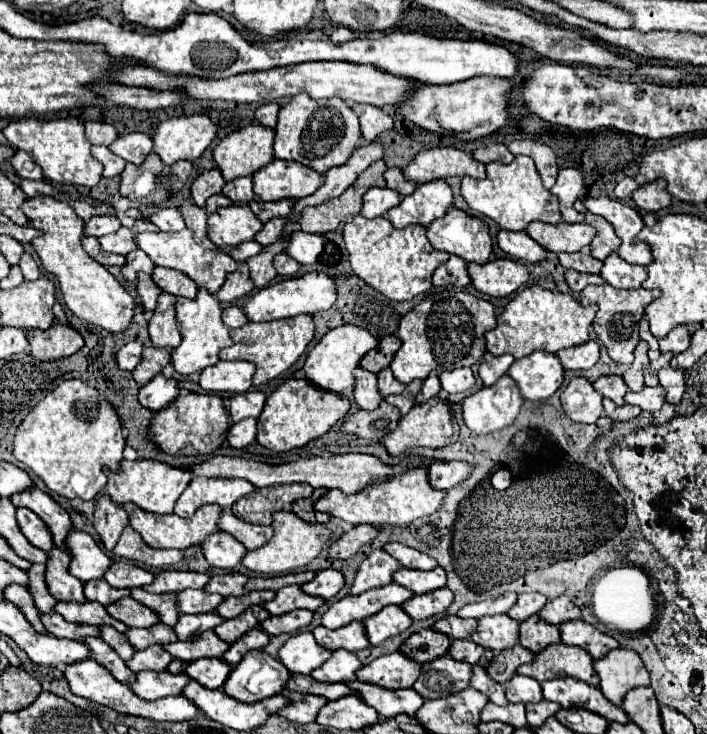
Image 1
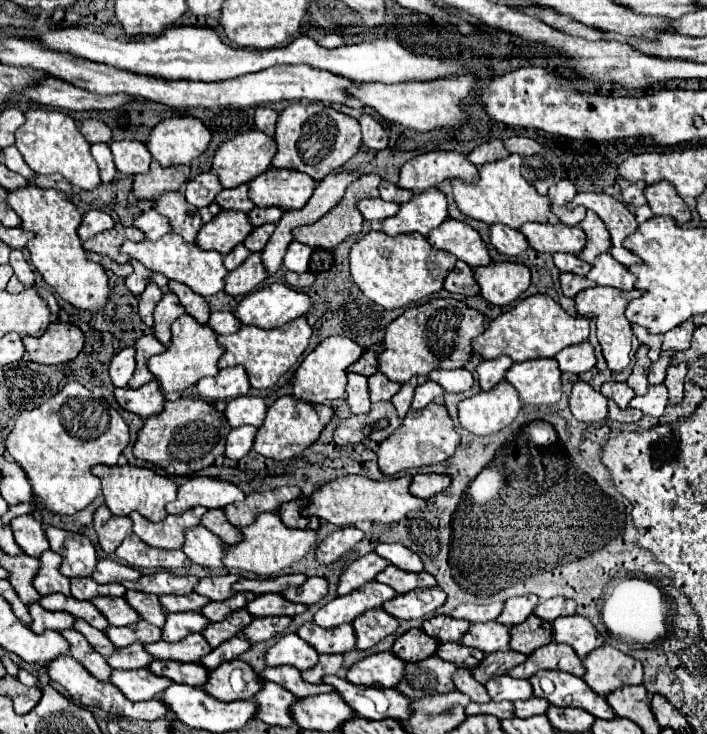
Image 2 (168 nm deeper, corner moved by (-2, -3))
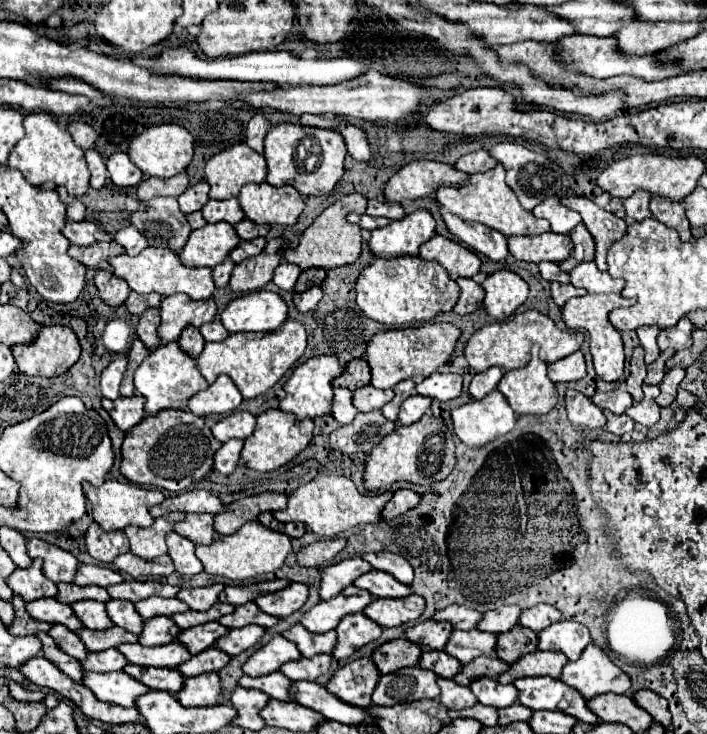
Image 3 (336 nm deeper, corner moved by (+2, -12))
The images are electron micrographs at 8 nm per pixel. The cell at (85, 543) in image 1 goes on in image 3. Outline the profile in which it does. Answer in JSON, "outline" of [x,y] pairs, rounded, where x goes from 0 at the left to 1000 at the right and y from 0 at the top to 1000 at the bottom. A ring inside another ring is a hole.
{"outline":[[[45,733],[40,736],[40,757],[42,760],[59,760],[62,763],[62,771],[59,771],[59,779],[68,790],[74,793],[102,793],[105,790],[105,779],[110,774],[110,763],[82,747],[82,744],[74,744],[62,736],[54,736],[54,733]]]}

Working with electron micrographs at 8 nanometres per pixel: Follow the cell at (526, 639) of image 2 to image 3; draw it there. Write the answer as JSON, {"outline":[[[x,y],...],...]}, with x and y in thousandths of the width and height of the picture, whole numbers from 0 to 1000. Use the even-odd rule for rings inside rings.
{"outline":[[[730,850],[730,856],[724,856],[724,858],[713,861],[713,864],[704,864],[702,869],[704,869],[702,894],[707,899],[713,899],[716,905],[724,905],[736,894],[755,888],[758,877],[761,877],[758,861],[736,853],[736,850]]]}

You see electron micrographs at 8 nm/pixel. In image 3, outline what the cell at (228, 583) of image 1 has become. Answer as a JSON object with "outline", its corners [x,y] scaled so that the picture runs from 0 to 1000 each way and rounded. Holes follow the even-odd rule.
{"outline":[[[300,796],[291,801],[257,801],[249,815],[257,817],[260,823],[269,826],[269,831],[280,831],[289,834],[294,831],[300,823],[306,823],[308,809],[317,804],[314,796]]]}

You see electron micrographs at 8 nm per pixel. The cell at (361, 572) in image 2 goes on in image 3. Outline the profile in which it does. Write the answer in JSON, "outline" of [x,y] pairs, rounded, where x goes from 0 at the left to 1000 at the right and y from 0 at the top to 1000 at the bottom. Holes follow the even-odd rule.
{"outline":[[[492,760],[478,768],[461,771],[453,782],[453,815],[464,817],[481,807],[481,801],[489,801],[492,796],[501,796],[501,790],[512,782],[526,777],[526,771],[512,760]]]}

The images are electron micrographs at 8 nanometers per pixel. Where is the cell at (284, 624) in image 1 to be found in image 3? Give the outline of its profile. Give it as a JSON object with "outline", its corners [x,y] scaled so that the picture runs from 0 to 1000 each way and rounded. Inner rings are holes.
{"outline":[[[368,853],[334,856],[334,858],[325,858],[320,866],[308,869],[306,872],[306,883],[320,888],[322,894],[337,894],[348,883],[359,880],[371,866],[373,866],[373,856],[368,856]]]}

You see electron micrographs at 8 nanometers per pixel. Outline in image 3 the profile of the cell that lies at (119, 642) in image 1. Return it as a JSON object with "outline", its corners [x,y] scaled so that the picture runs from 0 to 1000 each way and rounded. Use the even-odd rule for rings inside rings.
{"outline":[[[74,850],[74,856],[68,858],[68,866],[82,877],[82,883],[88,888],[93,888],[96,894],[102,894],[107,899],[116,899],[124,891],[124,886],[113,875],[113,869],[102,858],[96,858],[96,856],[85,853],[85,850]]]}

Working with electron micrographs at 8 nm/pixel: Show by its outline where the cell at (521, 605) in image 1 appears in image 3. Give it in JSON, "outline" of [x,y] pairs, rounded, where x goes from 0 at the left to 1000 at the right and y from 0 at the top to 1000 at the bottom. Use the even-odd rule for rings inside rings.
{"outline":[[[707,826],[702,831],[690,831],[682,837],[676,858],[696,861],[696,864],[710,864],[719,861],[733,850],[736,828],[733,826]]]}

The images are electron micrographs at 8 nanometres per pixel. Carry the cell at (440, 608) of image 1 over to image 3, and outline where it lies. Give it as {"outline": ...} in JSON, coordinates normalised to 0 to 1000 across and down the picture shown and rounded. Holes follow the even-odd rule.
{"outline":[[[580,809],[571,815],[529,815],[515,837],[537,853],[566,853],[571,847],[588,845],[600,831],[600,815]]]}

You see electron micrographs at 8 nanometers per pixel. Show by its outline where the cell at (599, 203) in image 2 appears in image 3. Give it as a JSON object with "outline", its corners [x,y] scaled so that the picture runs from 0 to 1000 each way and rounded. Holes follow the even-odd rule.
{"outline":[[[806,267],[806,270],[792,270],[792,275],[809,286],[815,286],[823,294],[826,308],[832,311],[832,316],[837,319],[840,330],[843,330],[843,349],[840,349],[840,360],[846,362],[846,368],[857,371],[857,341],[860,332],[866,332],[866,327],[874,327],[877,322],[883,322],[885,313],[885,302],[871,297],[866,289],[843,281],[837,272],[832,270],[820,270],[820,267]]]}

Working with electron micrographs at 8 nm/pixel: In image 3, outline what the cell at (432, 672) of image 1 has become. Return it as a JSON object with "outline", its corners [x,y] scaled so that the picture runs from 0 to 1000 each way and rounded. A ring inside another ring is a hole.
{"outline":[[[594,907],[566,910],[563,916],[537,921],[532,940],[526,943],[526,956],[535,962],[554,962],[571,954],[620,951],[622,937],[617,932],[617,918],[597,913]]]}

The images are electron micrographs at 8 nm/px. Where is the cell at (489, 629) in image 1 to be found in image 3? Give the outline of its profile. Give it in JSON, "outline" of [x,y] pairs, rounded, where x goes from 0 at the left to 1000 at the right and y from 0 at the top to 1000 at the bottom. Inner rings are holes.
{"outline":[[[639,858],[628,888],[651,899],[653,905],[662,905],[662,899],[670,899],[673,894],[699,894],[699,880],[702,866],[693,861]]]}

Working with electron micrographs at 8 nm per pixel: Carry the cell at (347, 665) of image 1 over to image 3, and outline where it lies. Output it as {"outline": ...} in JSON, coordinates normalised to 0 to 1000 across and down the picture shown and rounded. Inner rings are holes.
{"outline":[[[447,891],[441,896],[421,896],[421,899],[405,902],[396,907],[396,916],[402,921],[407,921],[413,929],[419,929],[419,926],[438,926],[441,929],[450,921],[464,916],[467,902],[470,902],[467,891]]]}

